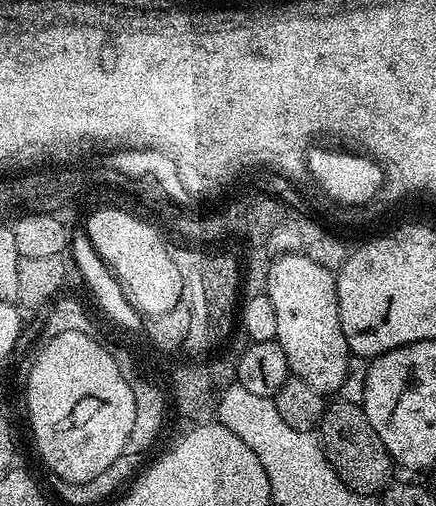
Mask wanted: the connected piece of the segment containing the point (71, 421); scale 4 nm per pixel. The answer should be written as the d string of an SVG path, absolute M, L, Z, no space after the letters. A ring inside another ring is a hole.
M63 332L45 343L43 350L37 351L37 358L29 367L30 369L30 430L34 433L34 442L38 445L38 454L47 466L50 474L60 476L61 480L84 482L103 477L106 470L118 457L126 454L128 436L132 436L132 423L136 420L136 396L132 396L132 388L128 380L124 380L124 372L120 372L119 362L113 359L109 349L97 342L97 337L81 335L80 332Z

